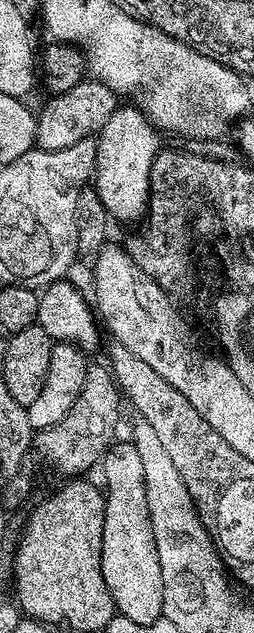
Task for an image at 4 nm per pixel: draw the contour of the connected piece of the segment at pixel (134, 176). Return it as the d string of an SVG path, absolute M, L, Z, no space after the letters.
M132 104L119 105L97 133L94 194L115 223L141 221L147 215L150 166L162 146L158 137L150 119Z

